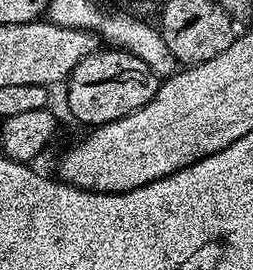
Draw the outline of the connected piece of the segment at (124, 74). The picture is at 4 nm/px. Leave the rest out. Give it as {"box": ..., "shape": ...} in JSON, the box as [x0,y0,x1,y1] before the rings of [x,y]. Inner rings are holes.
{"box":[65,49,162,128],"shape":[[[98,49],[93,51],[69,75],[65,91],[65,103],[69,111],[81,123],[89,123],[90,128],[100,127],[116,119],[127,117],[138,111],[155,97],[162,80],[129,51],[120,49]]]}

